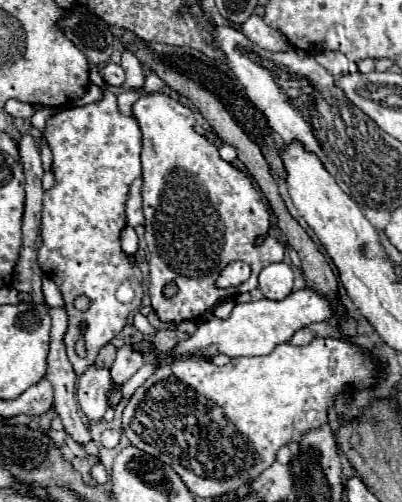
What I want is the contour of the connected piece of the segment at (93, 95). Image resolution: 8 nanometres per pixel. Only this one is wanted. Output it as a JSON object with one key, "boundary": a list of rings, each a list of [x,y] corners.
{"boundary":[[[90,86],[90,88],[88,88],[88,92],[86,92],[82,98],[78,98],[78,100],[74,102],[74,106],[86,106],[86,104],[98,102],[98,100],[102,100],[102,98],[104,98],[102,88],[100,88],[100,86]]]}

